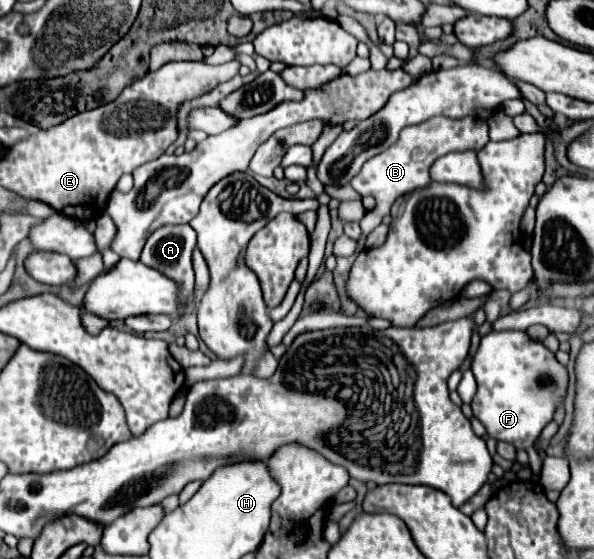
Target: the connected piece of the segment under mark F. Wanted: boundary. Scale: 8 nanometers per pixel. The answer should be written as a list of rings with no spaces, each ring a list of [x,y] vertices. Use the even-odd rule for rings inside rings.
[[[497,331],[485,335],[471,371],[477,379],[477,395],[471,403],[473,415],[487,427],[493,439],[511,443],[523,451],[533,447],[541,431],[553,421],[555,411],[563,407],[569,387],[567,367],[541,341],[531,339],[527,331]]]

